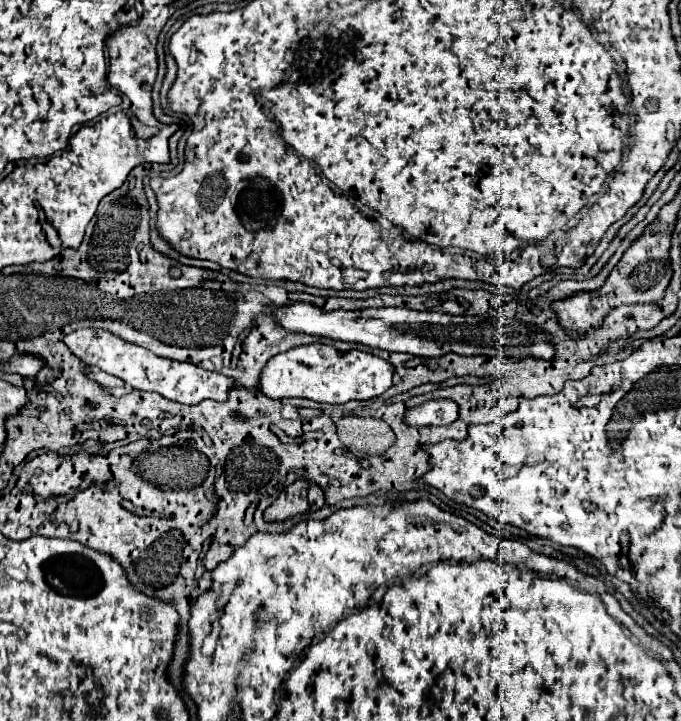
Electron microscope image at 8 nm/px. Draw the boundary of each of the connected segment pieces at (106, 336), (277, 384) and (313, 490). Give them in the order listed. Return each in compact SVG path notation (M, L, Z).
M80 328L72 334L68 334L64 338L64 342L72 350L72 354L78 356L84 364L100 368L112 376L118 376L120 380L124 380L124 384L128 384L136 390L158 392L164 398L180 402L180 404L194 406L208 398L224 402L228 398L228 392L238 386L236 380L232 380L220 372L210 372L210 370L204 370L204 368L200 368L196 364L188 364L188 362L160 358L156 354L150 354L150 350L144 350L142 346L136 346L104 328Z
M306 344L276 354L260 372L258 390L268 398L310 398L314 402L344 404L350 400L368 400L384 394L394 382L394 366L368 352L340 352L328 344Z
M296 480L280 492L280 496L266 508L266 520L286 520L296 514L314 512L324 506L324 492L312 480Z

